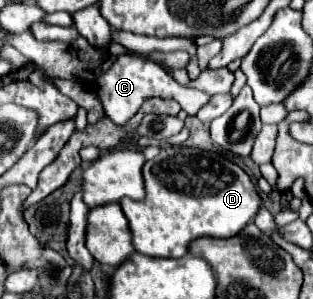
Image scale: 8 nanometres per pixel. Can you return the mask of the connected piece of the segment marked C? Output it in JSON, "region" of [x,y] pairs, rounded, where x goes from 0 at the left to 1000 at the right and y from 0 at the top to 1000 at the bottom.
{"region":[[[377,187],[371,214],[332,241],[300,281],[294,281],[294,301],[313,308],[326,348],[332,348],[332,368],[345,381],[345,395],[364,408],[364,415],[403,415],[435,375],[441,361],[454,355],[454,341],[466,328],[537,328],[537,334],[562,334],[581,368],[607,388],[633,381],[633,368],[671,334],[665,314],[639,308],[639,301],[613,301],[613,294],[594,294],[594,288],[575,288],[550,254],[537,254],[537,241],[492,214],[492,207],[473,207],[473,201],[454,201],[441,187]]]}

